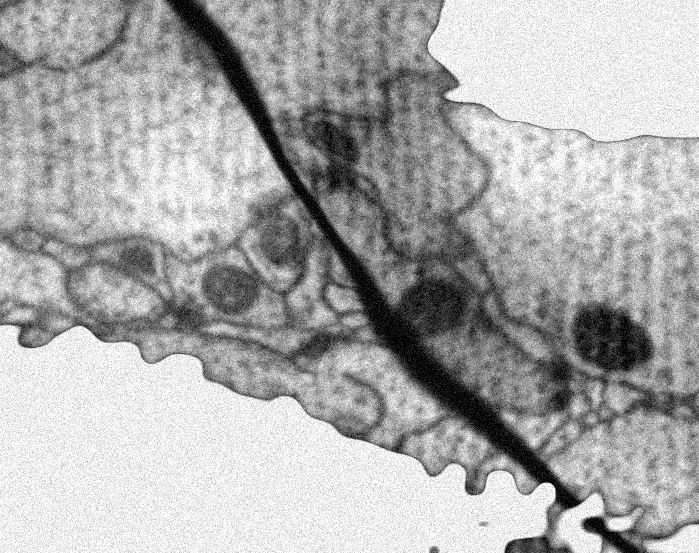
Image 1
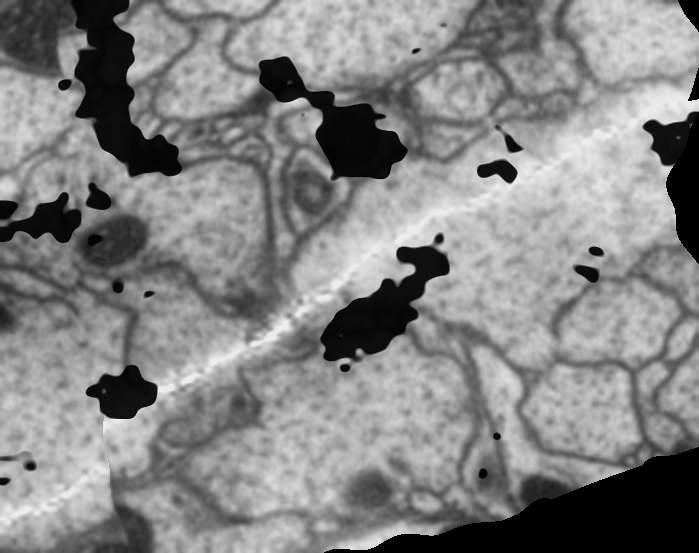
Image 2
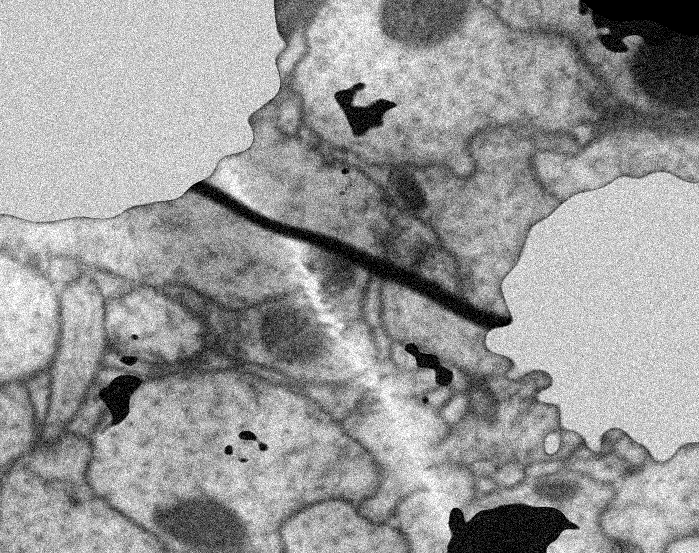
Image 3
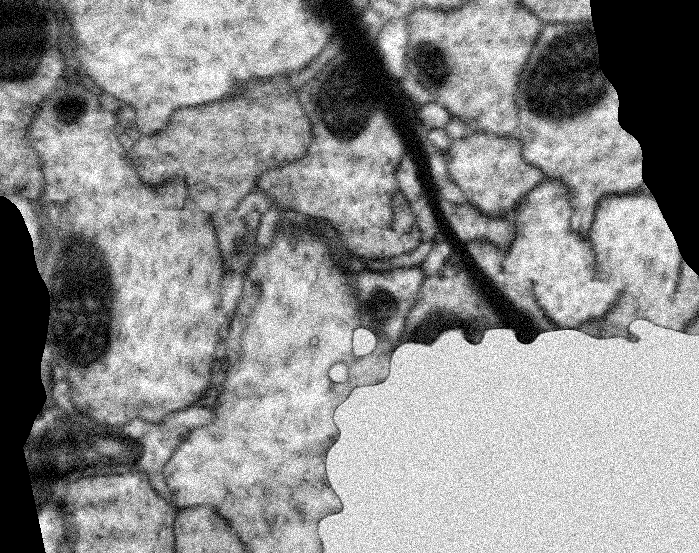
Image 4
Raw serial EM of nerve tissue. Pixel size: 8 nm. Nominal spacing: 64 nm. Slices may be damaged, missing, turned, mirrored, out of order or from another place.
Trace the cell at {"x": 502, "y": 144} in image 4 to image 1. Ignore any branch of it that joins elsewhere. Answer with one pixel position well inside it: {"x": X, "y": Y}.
{"x": 453, "y": 450}

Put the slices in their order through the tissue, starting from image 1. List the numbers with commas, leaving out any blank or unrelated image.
1, 2, 3, 4

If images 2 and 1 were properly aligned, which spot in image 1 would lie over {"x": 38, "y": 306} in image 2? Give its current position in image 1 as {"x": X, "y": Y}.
{"x": 537, "y": 309}

